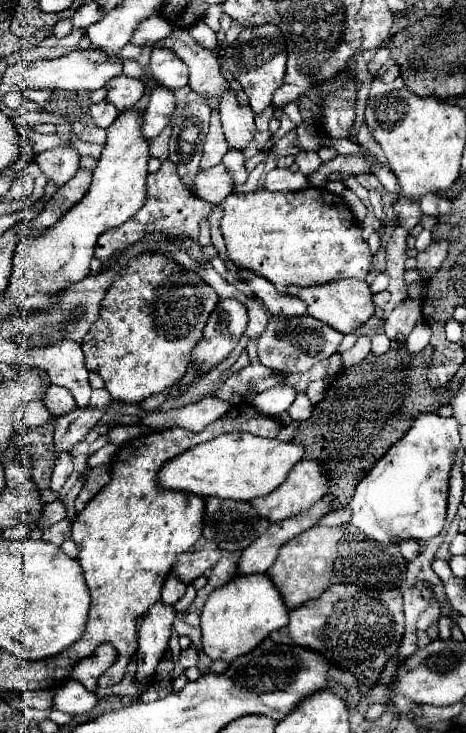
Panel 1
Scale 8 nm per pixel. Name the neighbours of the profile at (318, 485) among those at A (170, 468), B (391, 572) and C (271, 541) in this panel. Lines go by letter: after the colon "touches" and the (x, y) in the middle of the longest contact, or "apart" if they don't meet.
A: touches (279, 484)
B: apart
C: touches (298, 513)

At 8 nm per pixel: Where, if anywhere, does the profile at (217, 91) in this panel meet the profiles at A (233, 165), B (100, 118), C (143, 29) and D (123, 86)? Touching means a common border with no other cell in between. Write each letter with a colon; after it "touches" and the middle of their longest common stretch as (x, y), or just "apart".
A: apart
B: apart
C: touches (165, 37)
D: apart

